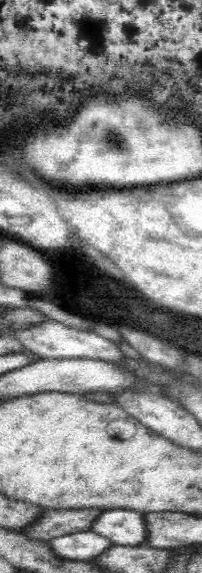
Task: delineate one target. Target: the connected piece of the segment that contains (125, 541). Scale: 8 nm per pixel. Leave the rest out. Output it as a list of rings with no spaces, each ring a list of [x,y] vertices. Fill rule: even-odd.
[[[109,508],[94,518],[91,530],[116,546],[140,546],[145,542],[145,523],[140,513]]]

